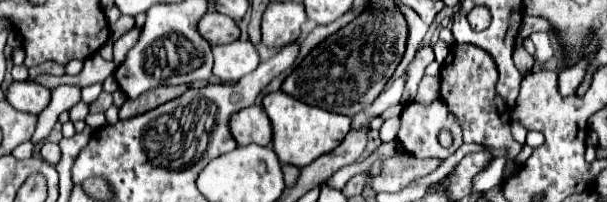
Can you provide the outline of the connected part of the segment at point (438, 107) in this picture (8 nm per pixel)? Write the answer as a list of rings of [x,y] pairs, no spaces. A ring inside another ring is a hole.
[[[436,99],[430,105],[406,103],[404,109],[402,109],[402,113],[400,113],[400,131],[398,131],[396,139],[398,139],[400,147],[402,147],[402,151],[408,153],[408,155],[412,155],[412,157],[416,157],[416,159],[426,159],[426,157],[446,159],[446,157],[450,157],[462,145],[462,131],[460,131],[460,125],[456,123],[456,117],[448,111],[446,103],[442,99]],[[442,127],[450,127],[450,131],[452,131],[454,143],[452,143],[450,149],[444,149],[438,143],[438,131]]]

